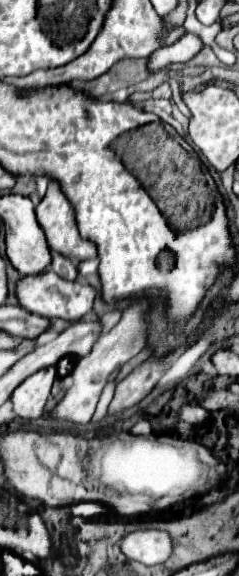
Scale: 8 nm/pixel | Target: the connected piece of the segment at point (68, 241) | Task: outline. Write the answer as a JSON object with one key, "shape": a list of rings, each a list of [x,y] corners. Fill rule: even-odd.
{"shape":[[[57,182],[49,184],[49,190],[35,208],[35,214],[53,252],[65,258],[75,258],[77,262],[85,262],[97,256],[95,246],[79,236],[73,208],[59,190]]]}

